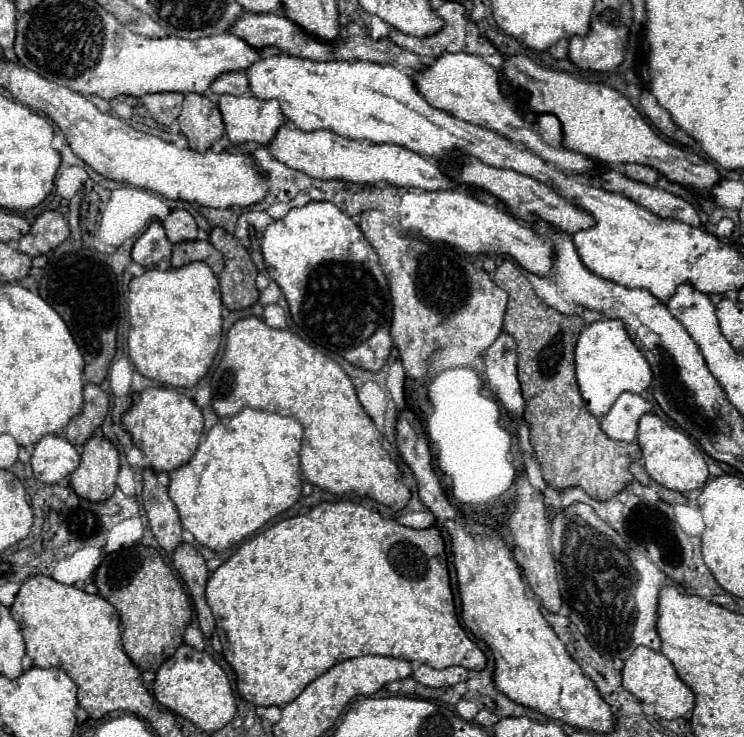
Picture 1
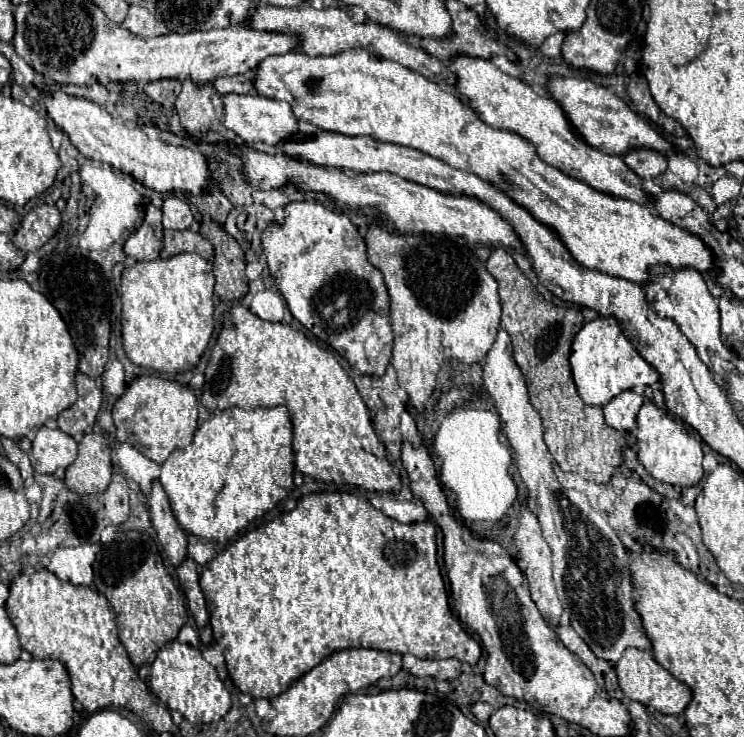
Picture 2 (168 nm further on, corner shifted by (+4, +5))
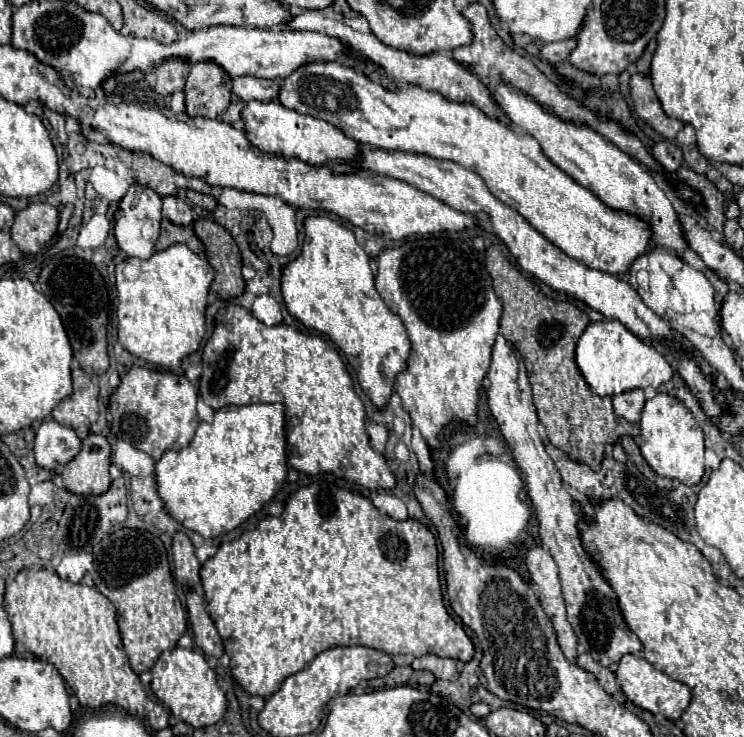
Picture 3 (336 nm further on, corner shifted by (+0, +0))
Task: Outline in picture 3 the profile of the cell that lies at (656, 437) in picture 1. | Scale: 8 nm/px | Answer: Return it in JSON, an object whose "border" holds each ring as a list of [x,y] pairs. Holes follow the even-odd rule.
{"border":[[[658,392],[646,400],[640,418],[640,452],[650,468],[666,478],[694,486],[704,476],[704,436],[690,410],[674,396]]]}

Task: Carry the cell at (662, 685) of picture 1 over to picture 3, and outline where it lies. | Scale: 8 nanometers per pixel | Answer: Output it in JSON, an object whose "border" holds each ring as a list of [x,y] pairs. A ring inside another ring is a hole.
{"border":[[[626,654],[620,658],[618,668],[616,668],[616,680],[618,680],[624,696],[630,702],[634,702],[636,706],[640,706],[652,714],[662,714],[668,720],[678,720],[690,704],[690,688],[686,684],[668,678],[664,672],[660,672],[652,664],[648,664],[646,658],[636,656],[636,654]]]}

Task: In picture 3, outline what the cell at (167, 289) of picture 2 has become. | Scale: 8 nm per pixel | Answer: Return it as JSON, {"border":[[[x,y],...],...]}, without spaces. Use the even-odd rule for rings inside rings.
{"border":[[[172,244],[162,252],[154,252],[148,260],[128,258],[116,264],[118,290],[118,342],[134,356],[160,368],[176,368],[182,358],[198,350],[206,332],[206,296],[214,280],[214,270],[206,258],[196,256],[186,244]]]}

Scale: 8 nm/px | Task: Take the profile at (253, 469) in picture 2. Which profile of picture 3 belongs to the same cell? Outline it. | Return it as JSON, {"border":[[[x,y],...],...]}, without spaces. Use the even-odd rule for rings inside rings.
{"border":[[[248,404],[224,406],[214,412],[212,422],[200,422],[192,442],[182,450],[166,450],[156,462],[156,486],[164,512],[184,528],[216,538],[240,526],[248,516],[258,512],[284,484],[286,466],[286,432],[282,404]]]}

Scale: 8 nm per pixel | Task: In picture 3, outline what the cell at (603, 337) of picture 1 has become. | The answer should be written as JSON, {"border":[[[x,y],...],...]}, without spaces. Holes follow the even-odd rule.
{"border":[[[618,320],[588,324],[576,346],[576,362],[588,386],[598,396],[614,396],[634,388],[644,390],[648,386],[658,388],[660,384],[668,382],[674,372],[660,348],[640,340]]]}

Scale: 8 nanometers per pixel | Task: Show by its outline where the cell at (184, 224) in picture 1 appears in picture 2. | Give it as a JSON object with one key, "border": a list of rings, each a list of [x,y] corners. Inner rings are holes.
{"border":[[[170,195],[162,203],[162,225],[164,229],[190,229],[192,225],[192,213],[186,201],[178,199],[176,195]]]}

